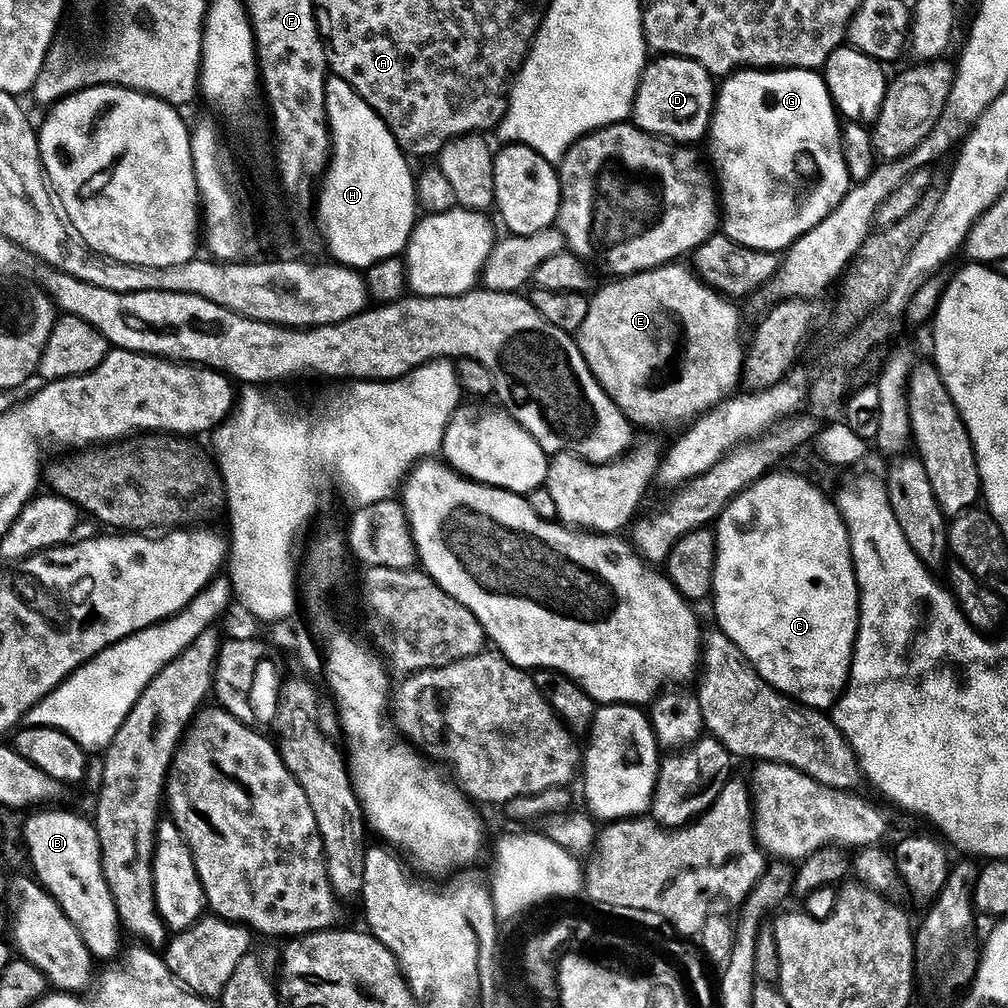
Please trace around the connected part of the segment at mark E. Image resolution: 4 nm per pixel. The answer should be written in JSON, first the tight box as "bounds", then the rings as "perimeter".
{"bounds":[582,262,746,428],"perimeter":[[[673,262],[661,264],[659,268],[652,268],[649,272],[638,272],[635,276],[613,279],[613,284],[606,285],[596,297],[593,295],[588,305],[588,317],[583,326],[583,336],[585,336],[584,340],[582,336],[582,347],[588,357],[590,370],[596,376],[596,381],[612,395],[613,402],[623,410],[624,415],[633,425],[639,427],[640,424],[644,428],[660,424],[683,425],[678,414],[688,414],[690,422],[695,421],[696,417],[692,412],[695,412],[698,418],[704,416],[717,404],[723,404],[741,387],[746,344],[745,341],[740,341],[740,312],[732,305],[735,303],[729,297],[718,292],[711,284],[704,283],[689,265],[688,268],[684,262]]]}

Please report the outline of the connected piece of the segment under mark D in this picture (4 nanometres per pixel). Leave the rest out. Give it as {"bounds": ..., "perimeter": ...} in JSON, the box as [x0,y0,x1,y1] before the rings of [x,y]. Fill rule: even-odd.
{"bounds":[631,54,718,146],"perimeter":[[[660,54],[655,57],[645,68],[640,78],[640,89],[636,92],[636,98],[632,105],[631,123],[643,132],[649,132],[655,136],[663,136],[665,140],[671,140],[685,146],[695,145],[695,140],[700,140],[709,135],[710,117],[714,111],[714,101],[718,95],[717,85],[712,85],[713,73],[702,67],[698,62],[679,54]]]}

